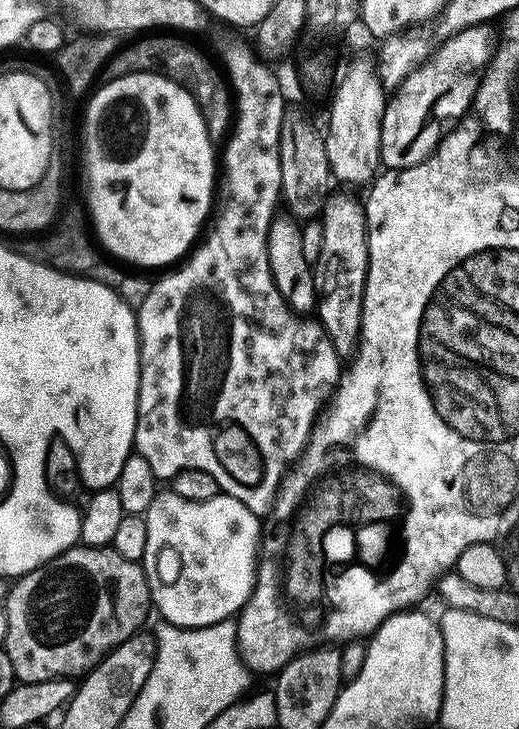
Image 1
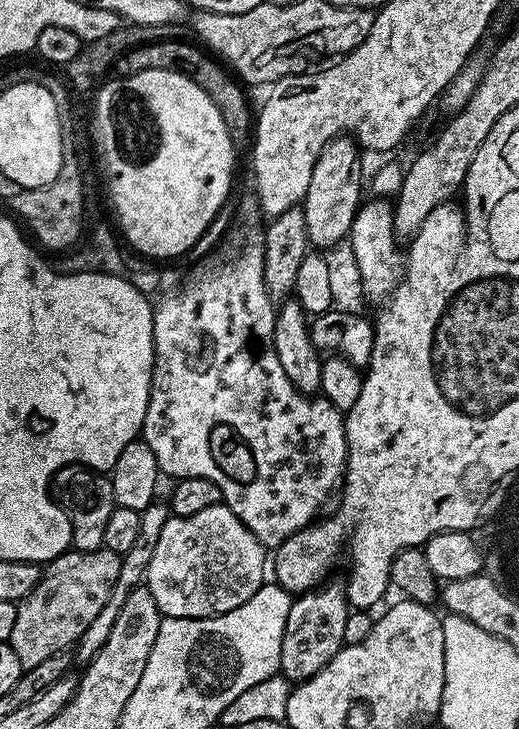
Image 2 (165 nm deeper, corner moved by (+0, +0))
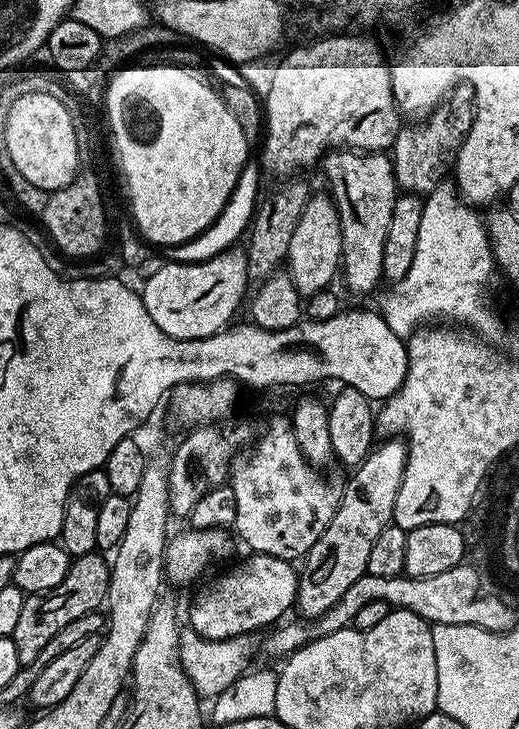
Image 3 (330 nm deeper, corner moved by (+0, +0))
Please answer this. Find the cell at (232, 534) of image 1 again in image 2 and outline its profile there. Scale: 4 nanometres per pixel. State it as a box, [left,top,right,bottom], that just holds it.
[146,502,265,619]

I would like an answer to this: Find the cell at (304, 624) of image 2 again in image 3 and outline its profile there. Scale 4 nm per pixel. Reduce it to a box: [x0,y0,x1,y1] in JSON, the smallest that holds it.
[295,438,408,617]

